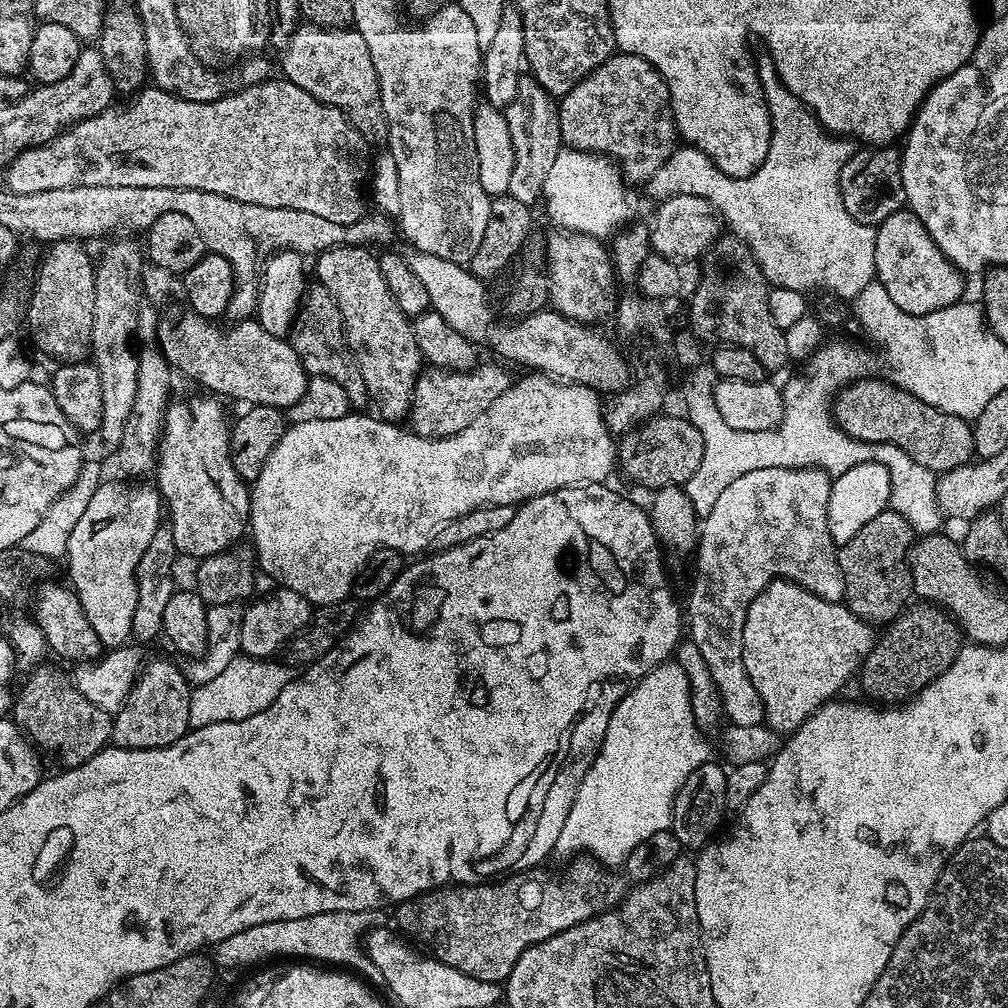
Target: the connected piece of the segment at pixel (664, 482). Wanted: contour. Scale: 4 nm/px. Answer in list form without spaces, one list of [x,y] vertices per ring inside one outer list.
[[[657,414],[632,429],[631,432],[625,432],[618,440],[618,464],[624,472],[636,484],[641,484],[644,488],[655,490],[658,488],[667,488],[669,486],[682,486],[702,466],[702,454],[704,453],[704,443],[702,434],[693,424],[683,415],[664,416]]]

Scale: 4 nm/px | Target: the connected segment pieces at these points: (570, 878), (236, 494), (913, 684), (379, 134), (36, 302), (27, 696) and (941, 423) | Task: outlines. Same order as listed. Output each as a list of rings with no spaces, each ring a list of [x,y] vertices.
[[[576,858],[569,864],[572,865],[565,870],[561,880],[533,874],[508,874],[495,882],[456,882],[451,886],[433,888],[430,892],[423,892],[420,896],[413,896],[395,905],[395,927],[405,937],[413,936],[417,945],[425,944],[428,947],[425,949],[437,960],[446,962],[446,966],[454,966],[462,970],[462,974],[470,974],[470,978],[500,984],[508,979],[510,970],[514,970],[514,962],[518,962],[520,955],[530,946],[541,944],[562,930],[570,930],[570,926],[593,920],[601,912],[616,907],[617,897],[600,896],[602,868],[597,861]]]
[[[200,395],[204,396],[188,396],[185,400],[173,399],[167,405],[154,465],[154,487],[160,494],[167,519],[168,516],[172,519],[170,527],[177,553],[184,555],[185,552],[188,556],[196,556],[195,558],[213,556],[233,547],[243,532],[245,535],[252,510],[249,485],[236,473],[234,464],[230,462],[230,416],[228,420],[223,406],[219,404],[221,401],[215,395]]]
[[[916,602],[905,607],[883,632],[865,658],[858,681],[869,701],[884,706],[907,702],[919,694],[950,667],[962,647],[962,633],[956,621],[935,602]]]
[[[301,26],[289,38],[282,49],[284,55],[283,75],[294,86],[302,86],[306,94],[318,98],[323,104],[338,108],[347,116],[369,145],[380,146],[387,141],[388,123],[382,110],[382,98],[378,90],[378,76],[374,70],[374,62],[370,58],[370,49],[366,47],[366,38],[358,34],[351,27],[347,28],[317,28],[315,26]]]
[[[57,240],[47,245],[48,253],[40,260],[32,297],[26,300],[26,324],[40,352],[60,364],[78,364],[89,355],[94,330],[94,256],[78,240]]]
[[[36,666],[31,669],[28,681],[14,696],[14,723],[37,749],[53,752],[64,768],[85,764],[94,754],[109,747],[112,738],[112,716],[94,706],[71,679],[56,668]]]
[[[872,379],[853,380],[840,389],[832,401],[832,419],[847,436],[865,440],[867,444],[898,446],[906,450],[918,466],[937,474],[954,470],[973,459],[972,424],[965,417],[946,414],[887,379]]]

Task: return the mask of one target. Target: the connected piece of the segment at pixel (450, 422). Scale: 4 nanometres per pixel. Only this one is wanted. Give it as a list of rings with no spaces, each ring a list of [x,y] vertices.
[[[477,363],[467,372],[446,372],[443,368],[421,371],[412,391],[412,408],[407,414],[411,431],[432,440],[453,436],[470,426],[508,389],[510,377],[499,368],[501,365]]]

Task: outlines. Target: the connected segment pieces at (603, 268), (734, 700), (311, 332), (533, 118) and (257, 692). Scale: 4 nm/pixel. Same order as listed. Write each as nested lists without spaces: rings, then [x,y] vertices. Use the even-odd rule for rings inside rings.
[[[563,230],[553,231],[553,236],[546,240],[546,271],[549,280],[548,299],[555,311],[561,312],[567,320],[576,320],[579,324],[589,326],[599,325],[599,320],[604,320],[613,315],[617,306],[617,293],[612,293],[614,271],[612,257],[609,249],[599,239],[584,236],[582,233]]]
[[[767,468],[750,470],[742,478],[734,478],[718,502],[710,506],[710,514],[702,517],[694,549],[696,577],[692,580],[692,593],[686,600],[686,628],[690,639],[706,658],[710,675],[717,687],[723,706],[723,715],[731,726],[758,726],[764,723],[764,707],[758,690],[746,674],[742,662],[742,626],[746,610],[764,587],[772,580],[792,580],[798,586],[826,598],[830,602],[844,599],[844,575],[836,557],[838,546],[830,538],[830,525],[826,523],[826,506],[830,502],[833,477],[823,468]]]
[[[318,282],[307,285],[296,317],[292,322],[290,343],[309,377],[321,376],[338,382],[339,386],[345,390],[346,398],[349,399],[353,409],[364,410],[360,408],[369,407],[366,382],[362,382],[362,374],[358,370],[352,351],[348,349],[338,302],[334,302],[334,298],[330,298],[330,290],[326,290],[326,286],[322,286]]]
[[[524,76],[519,82],[517,96],[504,109],[507,130],[514,149],[514,173],[510,178],[507,195],[531,207],[542,196],[544,181],[562,149],[559,107],[548,92],[538,86],[531,76]]]
[[[284,662],[244,663],[248,664],[241,663],[239,666],[222,670],[222,674],[217,674],[212,681],[192,688],[192,697],[188,700],[192,728],[210,726],[214,722],[234,722],[250,718],[250,714],[258,714],[274,703],[278,694],[282,694],[282,690],[294,679],[293,669]]]

